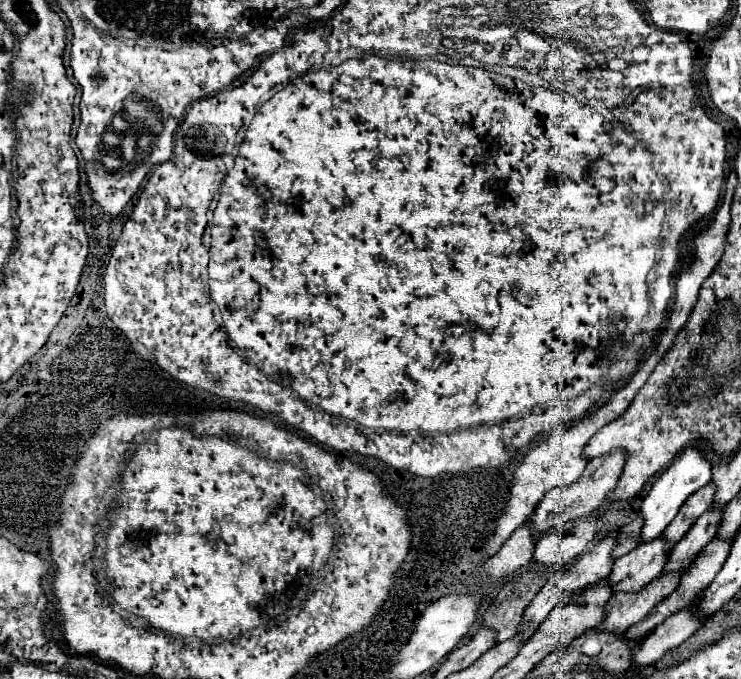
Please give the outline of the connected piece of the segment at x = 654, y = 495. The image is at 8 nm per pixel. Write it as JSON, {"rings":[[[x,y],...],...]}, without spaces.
{"rings":[[[687,448],[683,450],[673,464],[657,478],[657,482],[653,484],[653,488],[649,490],[647,498],[641,504],[641,518],[643,518],[643,528],[641,528],[641,544],[643,542],[651,542],[657,536],[663,534],[663,530],[671,524],[671,520],[677,516],[679,508],[683,506],[683,502],[695,494],[697,490],[701,490],[703,486],[707,486],[711,482],[711,464],[703,458],[703,454],[695,448]]]}

